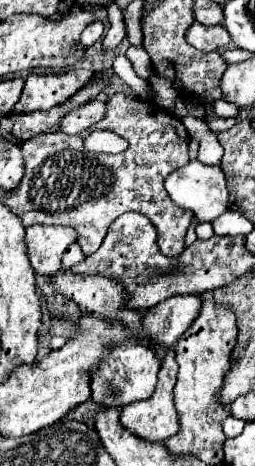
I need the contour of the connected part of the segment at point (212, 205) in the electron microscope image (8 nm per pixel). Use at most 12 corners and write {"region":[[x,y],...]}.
{"region":[[199,161],[167,177],[175,205],[213,221],[227,211],[219,167]]}

